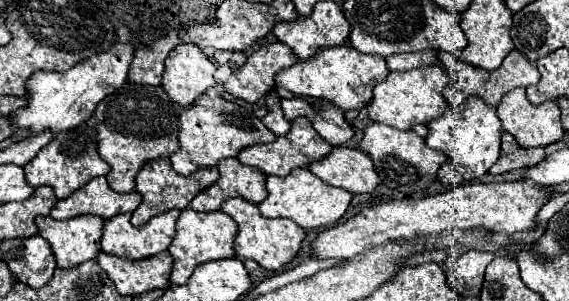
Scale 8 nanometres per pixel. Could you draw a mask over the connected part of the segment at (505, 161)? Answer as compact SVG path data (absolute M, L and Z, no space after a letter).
M503 132L503 136L501 136L501 158L489 170L489 174L497 176L497 174L511 172L511 170L531 168L531 166L539 164L543 158L545 158L545 148L521 148L509 132Z

